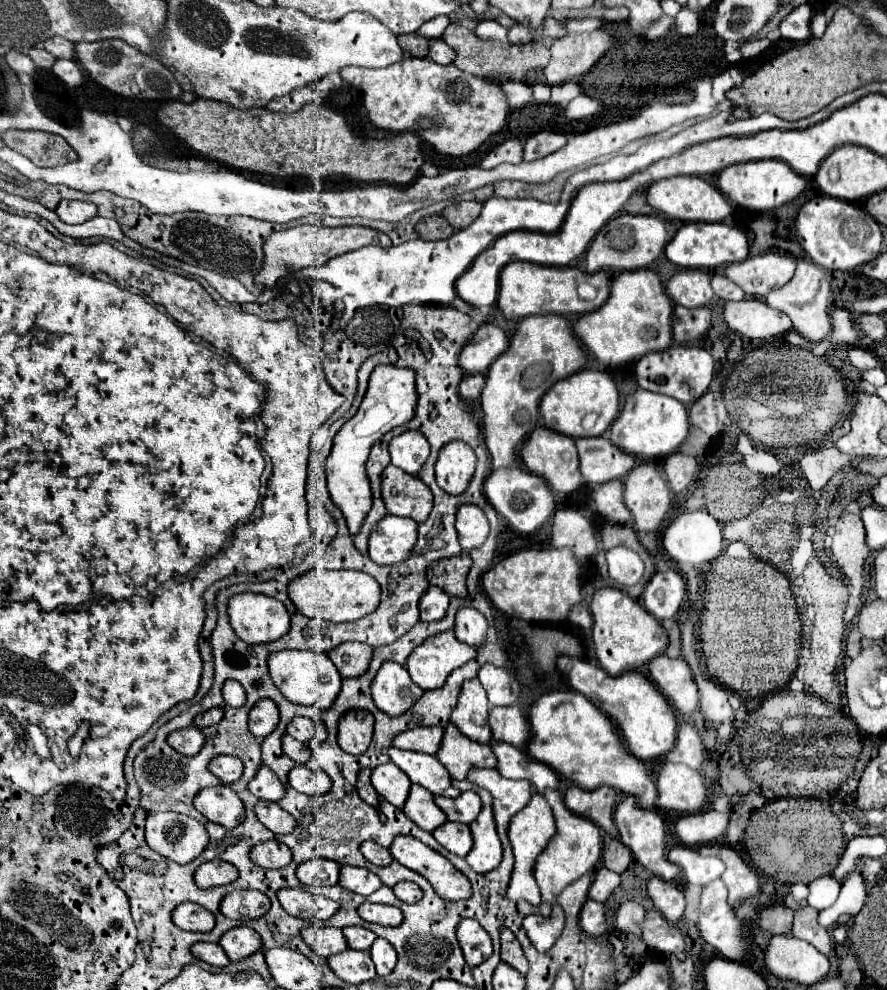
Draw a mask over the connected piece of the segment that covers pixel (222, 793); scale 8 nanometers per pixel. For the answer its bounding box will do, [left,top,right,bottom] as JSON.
[194,784,244,828]

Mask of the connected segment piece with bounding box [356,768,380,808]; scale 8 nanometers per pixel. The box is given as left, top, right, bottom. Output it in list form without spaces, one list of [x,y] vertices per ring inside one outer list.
[[[364,768],[360,774],[358,774],[358,784],[356,784],[356,790],[360,794],[360,798],[370,804],[372,808],[378,808],[380,806],[380,796],[378,792],[374,790],[374,786],[370,784],[370,770]]]

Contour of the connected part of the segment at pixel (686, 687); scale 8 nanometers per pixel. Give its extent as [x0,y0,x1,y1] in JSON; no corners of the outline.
[650,654,698,714]

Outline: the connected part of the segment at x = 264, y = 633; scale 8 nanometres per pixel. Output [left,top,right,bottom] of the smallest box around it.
[228,594,290,644]

